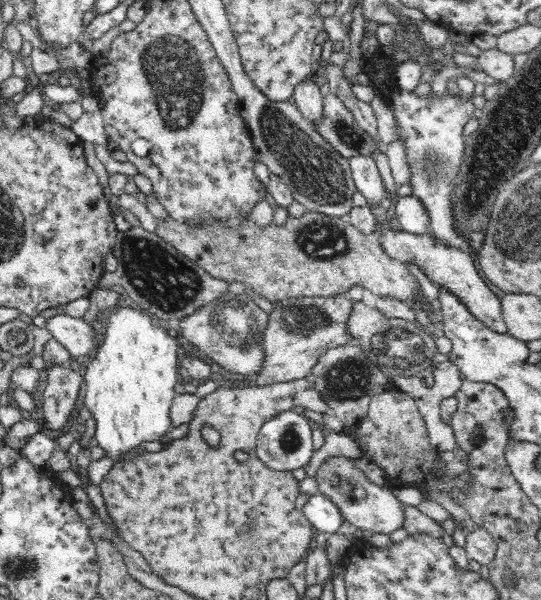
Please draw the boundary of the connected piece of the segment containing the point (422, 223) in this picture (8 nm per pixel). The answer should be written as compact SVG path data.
M411 194L402 196L396 204L396 220L400 229L410 234L424 235L431 231L430 214L422 200Z

